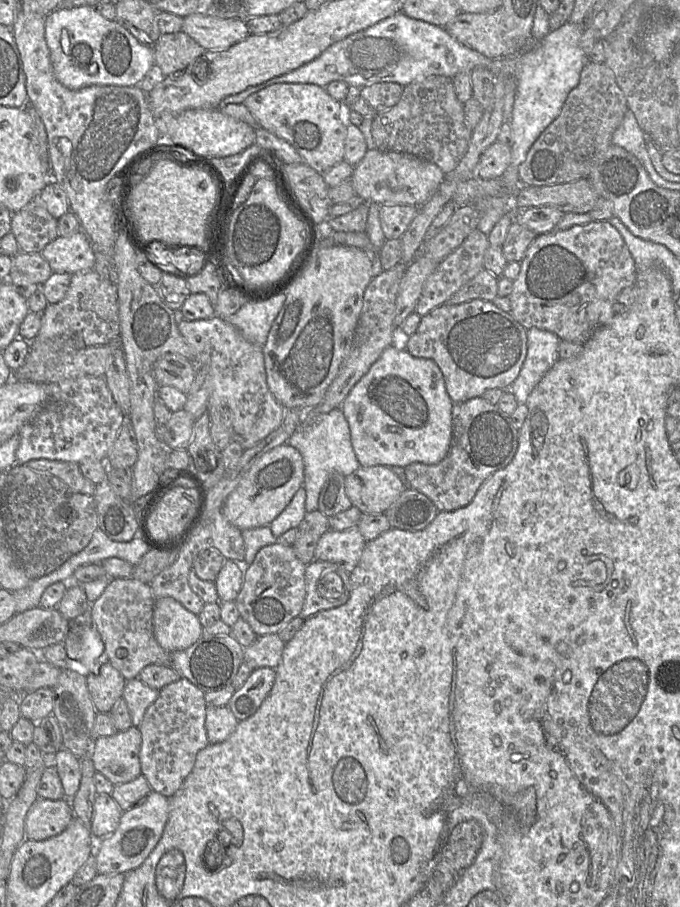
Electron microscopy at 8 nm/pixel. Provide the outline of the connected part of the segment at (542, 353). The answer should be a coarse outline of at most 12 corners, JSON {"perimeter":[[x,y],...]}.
{"perimeter":[[527,329],[527,355],[510,391],[525,404],[558,361],[560,338]]}

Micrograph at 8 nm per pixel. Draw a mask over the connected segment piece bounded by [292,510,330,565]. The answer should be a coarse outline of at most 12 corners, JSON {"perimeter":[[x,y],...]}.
{"perimeter":[[318,510],[306,512],[292,545],[305,565],[314,560],[320,537],[330,530]]}

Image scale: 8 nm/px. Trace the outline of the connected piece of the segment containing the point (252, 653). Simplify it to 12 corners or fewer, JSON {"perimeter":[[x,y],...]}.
{"perimeter":[[277,634],[257,636],[244,648],[252,668],[275,669],[285,643]]}

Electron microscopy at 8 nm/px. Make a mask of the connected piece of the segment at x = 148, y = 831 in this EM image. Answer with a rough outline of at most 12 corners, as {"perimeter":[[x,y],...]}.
{"perimeter":[[153,790],[95,844],[97,874],[138,868],[161,839],[168,798]]}

